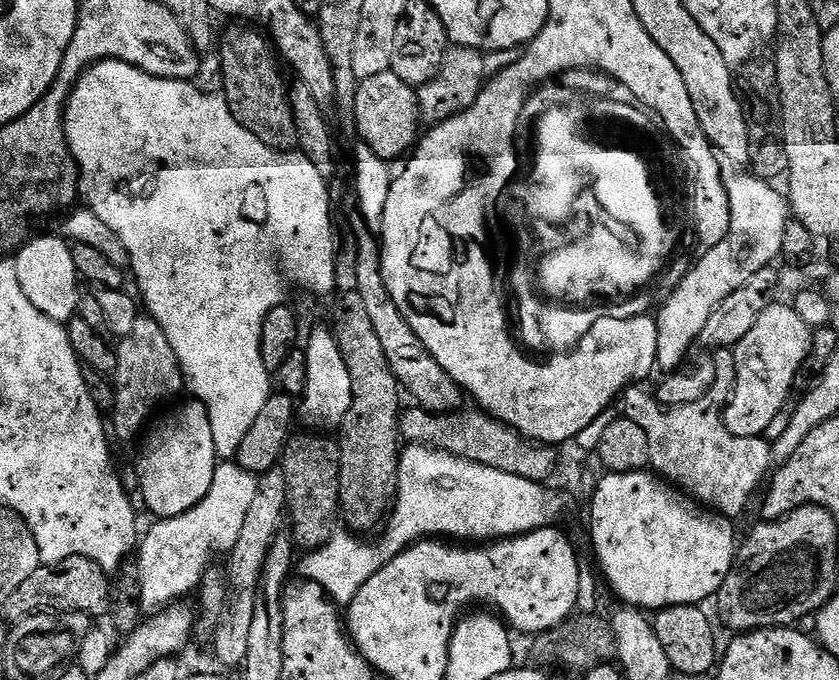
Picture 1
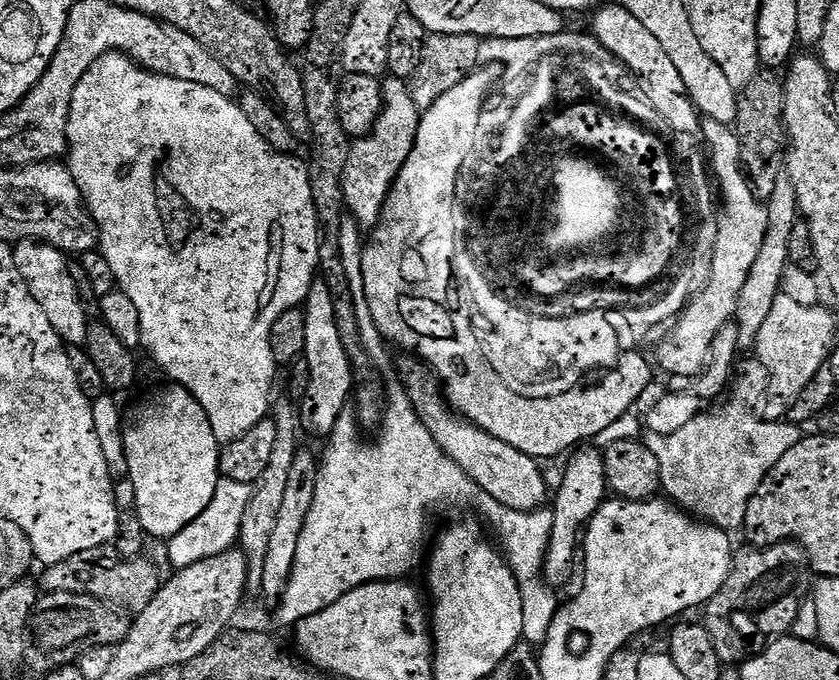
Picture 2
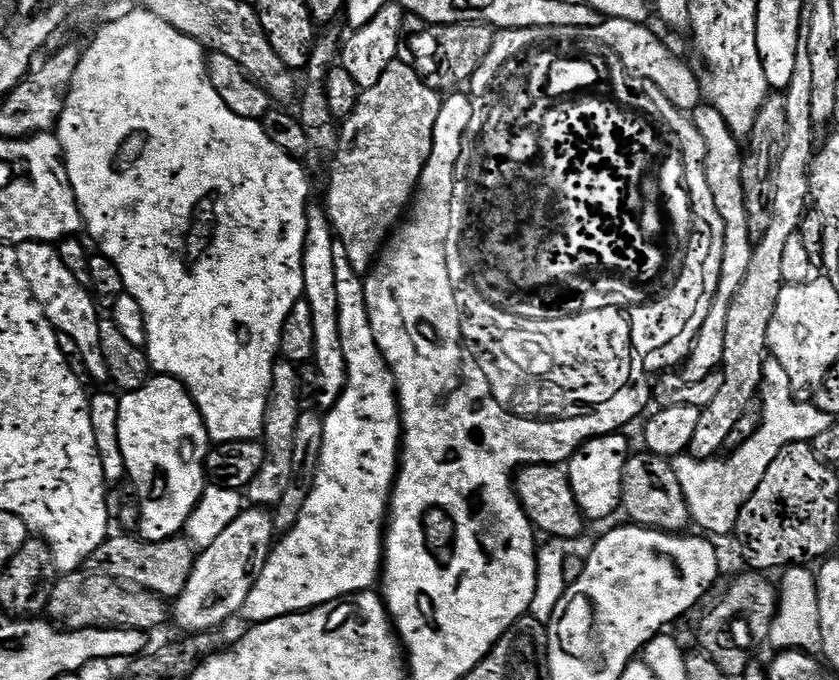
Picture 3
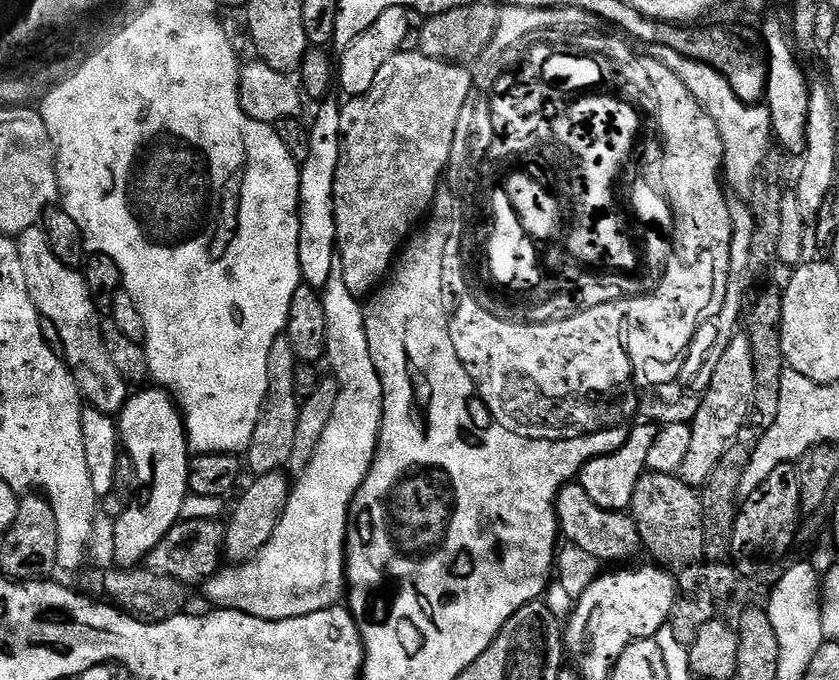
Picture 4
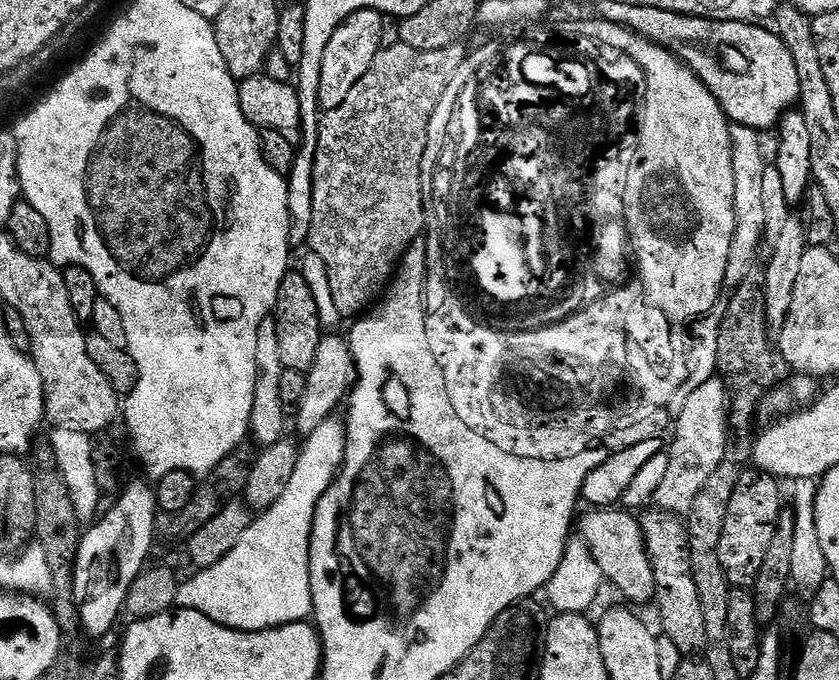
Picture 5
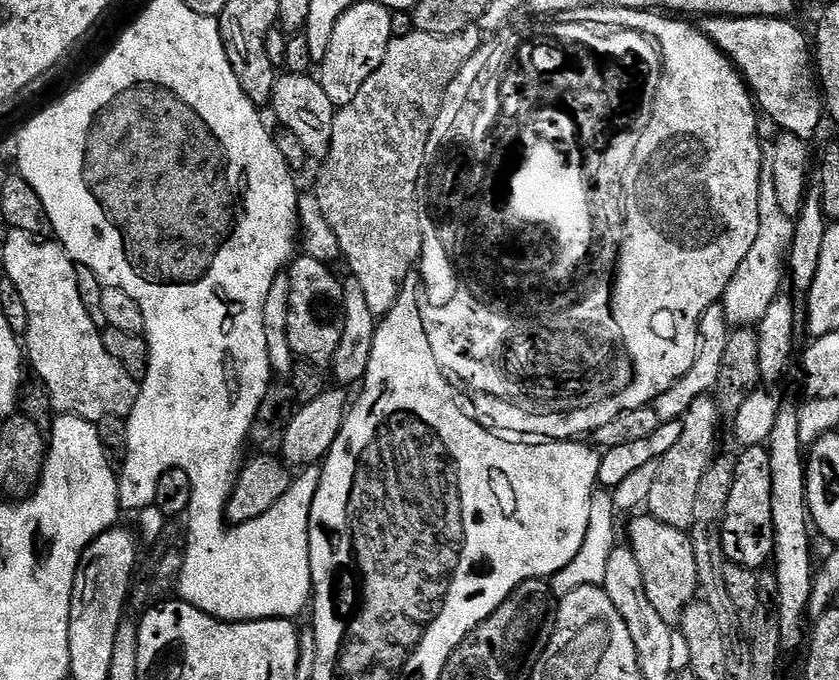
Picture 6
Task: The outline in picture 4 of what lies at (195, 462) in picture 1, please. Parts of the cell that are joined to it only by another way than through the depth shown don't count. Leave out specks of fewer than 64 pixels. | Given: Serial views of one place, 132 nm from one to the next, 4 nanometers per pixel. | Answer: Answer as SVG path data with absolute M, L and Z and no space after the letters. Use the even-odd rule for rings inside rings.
M159 386L136 390L118 413L119 443L138 470L152 468L152 481L144 500L132 504L116 520L112 536L116 539L116 560L121 569L137 567L150 550L176 524L180 523L182 502L188 497L188 462L190 449L184 431L184 418L175 400Z

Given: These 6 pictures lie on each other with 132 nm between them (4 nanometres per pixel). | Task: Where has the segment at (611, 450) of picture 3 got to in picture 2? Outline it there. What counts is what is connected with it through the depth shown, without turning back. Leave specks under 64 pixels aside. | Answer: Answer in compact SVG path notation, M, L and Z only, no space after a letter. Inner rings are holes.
M580 446L567 457L563 487L554 492L554 526L544 559L544 579L553 586L564 584L578 572L578 537L603 505L610 489L604 473L604 454L596 446ZM573 455L573 456L572 456ZM556 500L556 504L555 504ZM577 535L577 536L576 536Z

